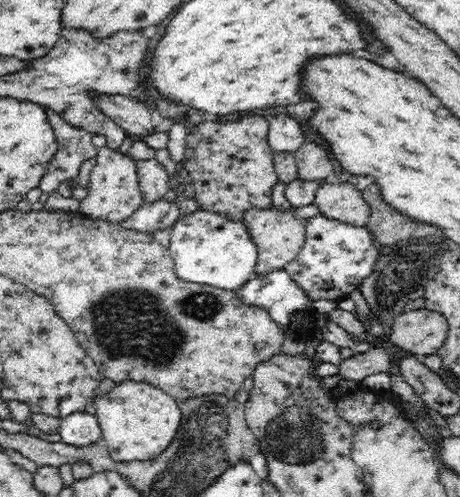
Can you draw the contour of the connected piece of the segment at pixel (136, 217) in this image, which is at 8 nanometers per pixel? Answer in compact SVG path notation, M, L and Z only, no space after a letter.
M160 199L153 203L143 204L131 217L120 221L125 229L132 229L152 234L158 229L171 228L173 223L181 217L181 210L177 202Z

